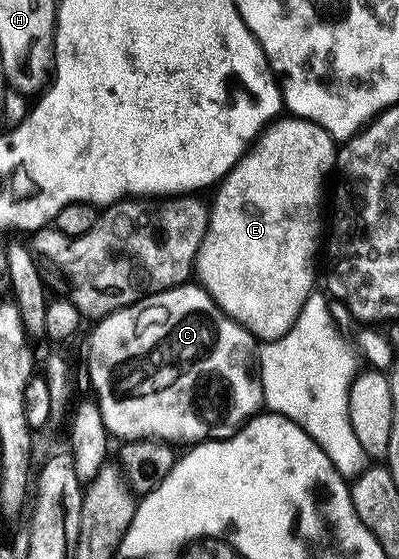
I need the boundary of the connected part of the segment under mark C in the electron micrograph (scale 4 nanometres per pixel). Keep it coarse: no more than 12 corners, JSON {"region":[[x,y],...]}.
{"region":[[200,285],[106,315],[86,371],[119,440],[230,439],[256,340]]}

